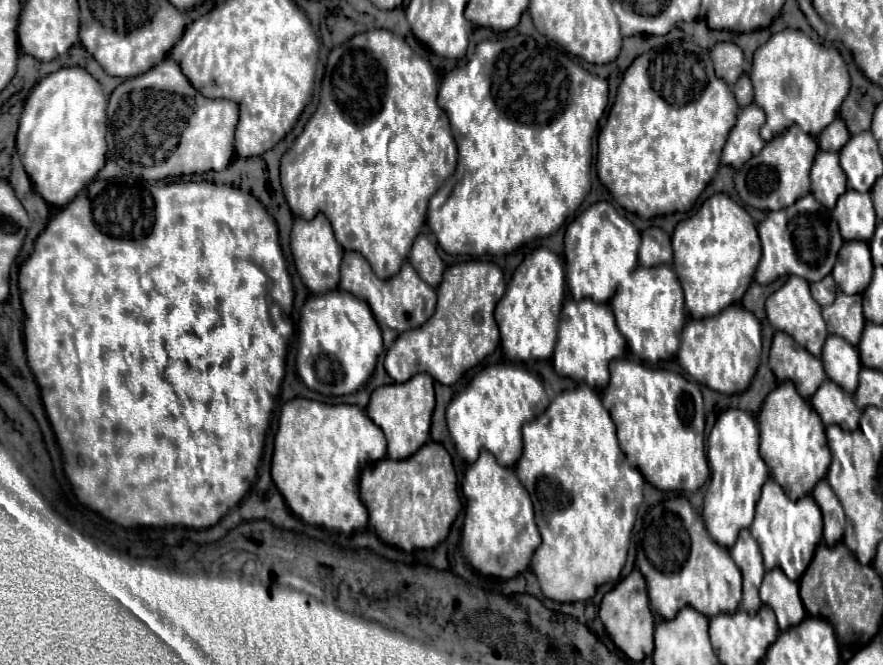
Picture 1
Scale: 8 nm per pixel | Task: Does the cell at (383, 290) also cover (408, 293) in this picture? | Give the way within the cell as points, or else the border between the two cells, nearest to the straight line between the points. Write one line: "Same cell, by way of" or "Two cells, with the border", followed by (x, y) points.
Same cell, by way of (392, 301), (398, 290)

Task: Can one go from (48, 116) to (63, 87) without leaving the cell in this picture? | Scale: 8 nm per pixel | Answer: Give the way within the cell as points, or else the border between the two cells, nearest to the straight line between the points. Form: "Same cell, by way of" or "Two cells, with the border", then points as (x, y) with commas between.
Same cell, by way of (59, 102)

